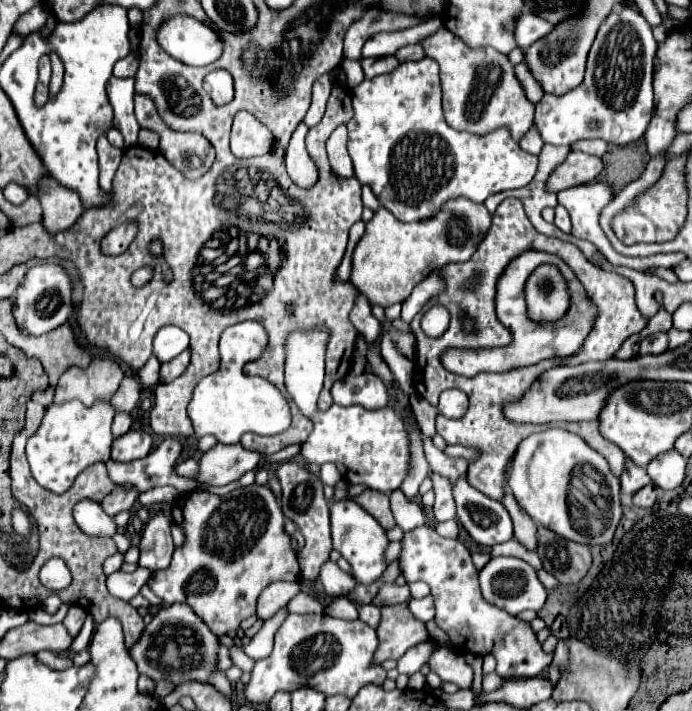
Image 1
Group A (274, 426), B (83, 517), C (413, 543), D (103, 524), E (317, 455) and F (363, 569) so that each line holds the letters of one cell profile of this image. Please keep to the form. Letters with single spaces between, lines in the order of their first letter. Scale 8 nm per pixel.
A
B D
C
E
F

